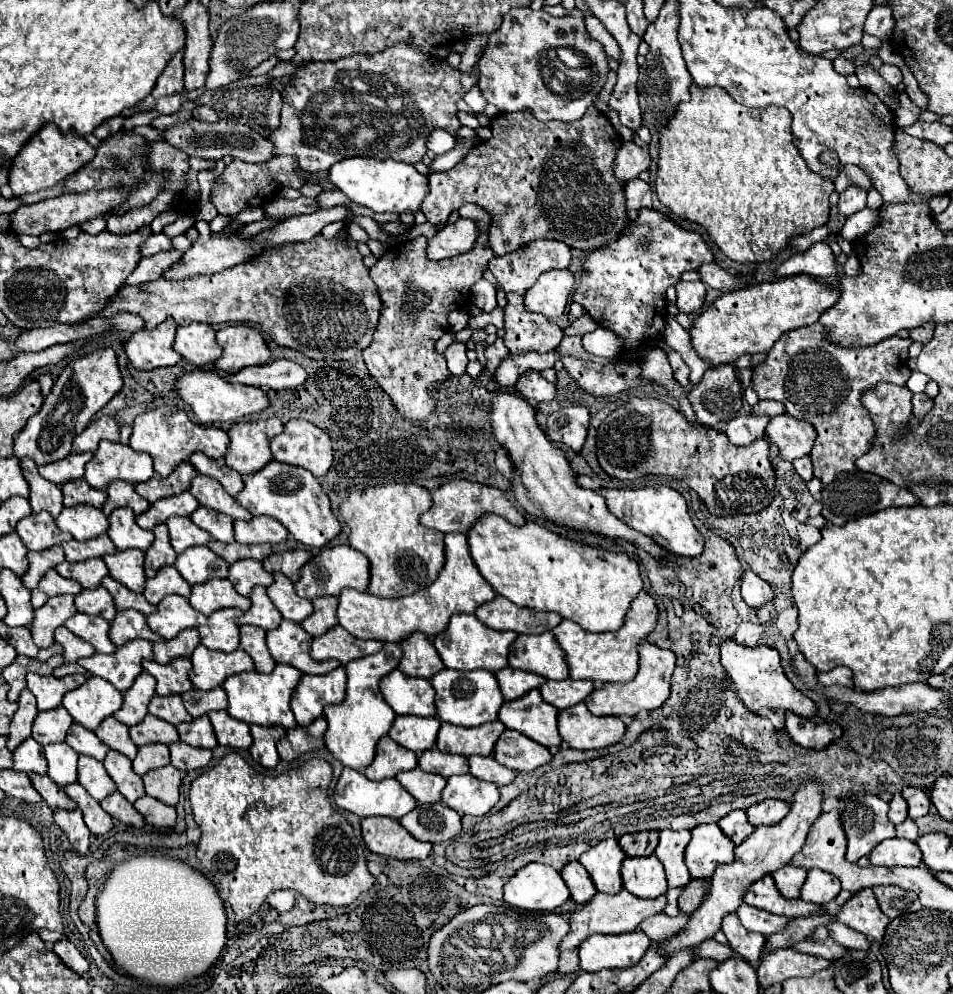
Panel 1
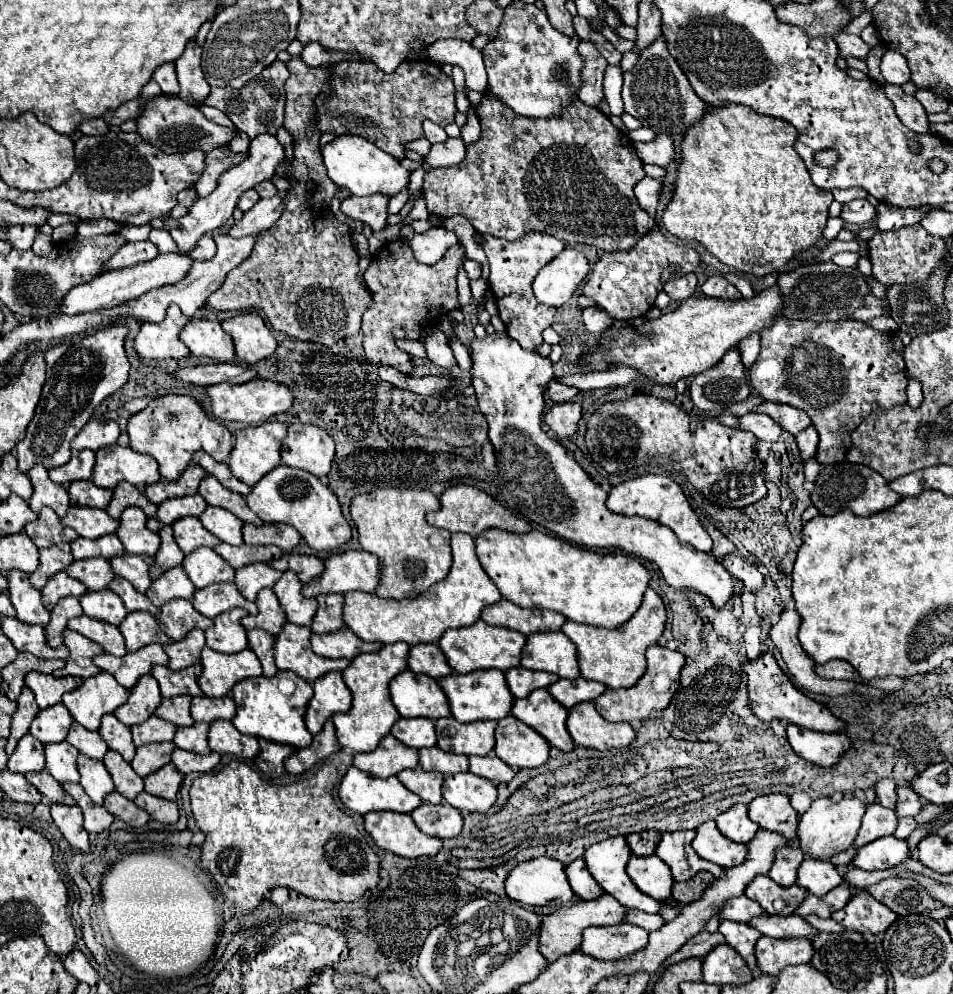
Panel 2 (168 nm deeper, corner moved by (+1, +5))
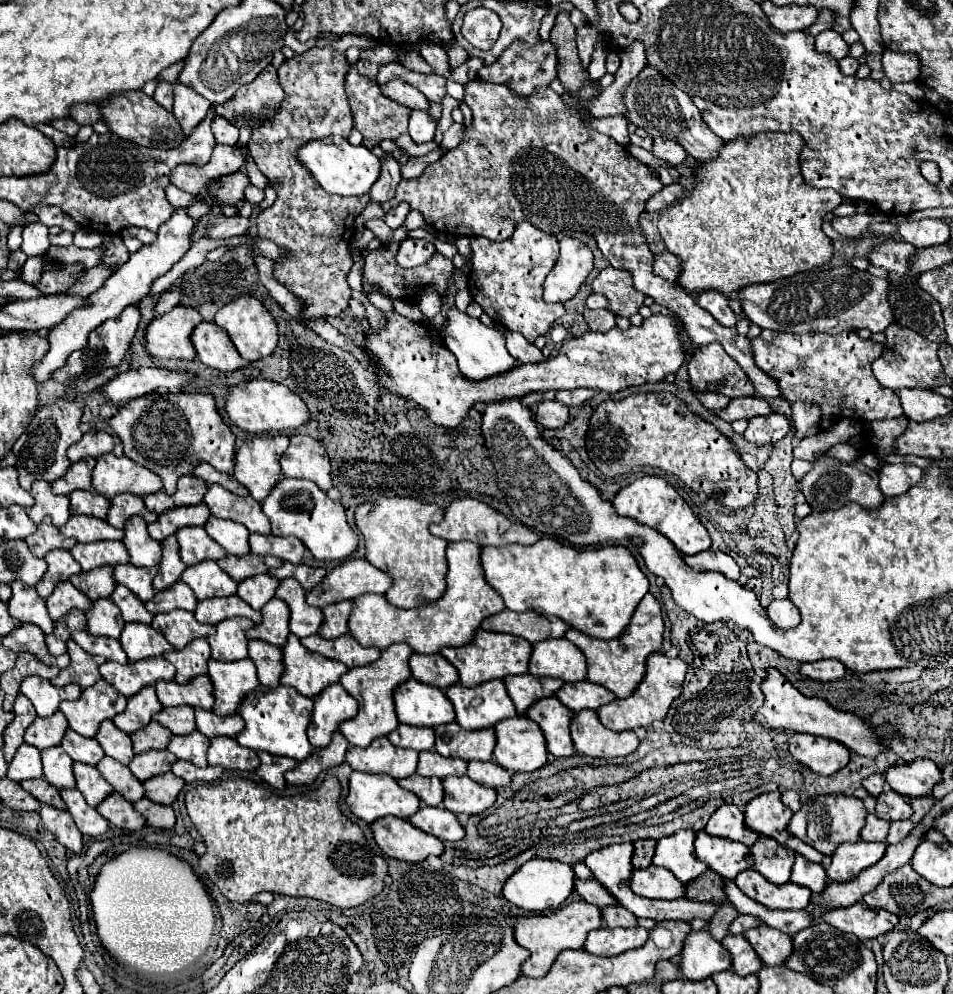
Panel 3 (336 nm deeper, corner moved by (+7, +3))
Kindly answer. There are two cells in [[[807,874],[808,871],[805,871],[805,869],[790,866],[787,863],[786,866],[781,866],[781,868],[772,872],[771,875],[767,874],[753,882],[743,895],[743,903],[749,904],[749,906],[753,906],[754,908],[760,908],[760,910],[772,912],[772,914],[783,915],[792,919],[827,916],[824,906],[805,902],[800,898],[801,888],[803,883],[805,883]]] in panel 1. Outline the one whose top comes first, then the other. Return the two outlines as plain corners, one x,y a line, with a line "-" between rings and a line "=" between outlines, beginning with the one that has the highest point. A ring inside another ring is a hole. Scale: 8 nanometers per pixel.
787,863
786,866
781,866
771,873
773,881
777,885
778,893
782,898
786,900
794,900
800,897
801,888
805,879
807,878
808,871
801,869
801,867
790,866
=
767,874
753,882
743,895
743,903
772,914
790,918
827,916
824,906
805,902
803,899
786,900
778,893
773,877

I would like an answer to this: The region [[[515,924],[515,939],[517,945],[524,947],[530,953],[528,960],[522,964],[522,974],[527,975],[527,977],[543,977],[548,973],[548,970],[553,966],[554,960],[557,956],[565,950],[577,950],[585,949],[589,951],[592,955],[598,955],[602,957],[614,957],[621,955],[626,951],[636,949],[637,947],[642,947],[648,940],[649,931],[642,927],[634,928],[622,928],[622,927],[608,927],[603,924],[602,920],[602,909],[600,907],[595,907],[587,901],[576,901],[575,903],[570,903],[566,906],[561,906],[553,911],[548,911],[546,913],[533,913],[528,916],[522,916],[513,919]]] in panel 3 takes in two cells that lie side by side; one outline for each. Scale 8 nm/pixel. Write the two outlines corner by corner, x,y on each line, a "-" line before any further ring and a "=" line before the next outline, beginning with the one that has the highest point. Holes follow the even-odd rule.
576,901
546,913
533,913
513,919
517,945
530,953
528,960
522,964
522,974
527,977
543,977
553,966
557,956
565,950
583,949
588,932
603,927
602,909
587,901
=
603,925
600,929
591,930
585,939
583,949
589,951
592,955
602,957
614,957
621,955
626,951
642,947
648,940
649,931
642,927
622,928
622,927
608,927

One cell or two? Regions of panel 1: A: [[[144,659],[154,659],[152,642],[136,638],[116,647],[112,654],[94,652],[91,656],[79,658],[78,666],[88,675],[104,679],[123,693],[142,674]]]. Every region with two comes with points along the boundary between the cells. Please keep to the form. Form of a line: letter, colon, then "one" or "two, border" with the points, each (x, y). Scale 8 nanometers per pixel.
A: one

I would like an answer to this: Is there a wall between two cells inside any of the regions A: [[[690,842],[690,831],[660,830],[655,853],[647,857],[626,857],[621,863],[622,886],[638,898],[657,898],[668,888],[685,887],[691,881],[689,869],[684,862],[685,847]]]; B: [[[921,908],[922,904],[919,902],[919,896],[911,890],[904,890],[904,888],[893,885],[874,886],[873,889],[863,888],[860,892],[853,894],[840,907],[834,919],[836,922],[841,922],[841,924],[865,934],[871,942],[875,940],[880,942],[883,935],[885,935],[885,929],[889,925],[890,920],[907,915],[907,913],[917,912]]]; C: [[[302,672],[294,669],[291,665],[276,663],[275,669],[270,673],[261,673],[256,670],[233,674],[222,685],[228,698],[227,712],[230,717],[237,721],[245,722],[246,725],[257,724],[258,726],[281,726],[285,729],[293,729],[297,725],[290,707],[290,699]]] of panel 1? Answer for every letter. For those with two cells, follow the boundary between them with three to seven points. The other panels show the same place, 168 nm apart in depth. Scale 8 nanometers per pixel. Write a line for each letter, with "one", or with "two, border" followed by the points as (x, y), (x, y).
A: two, border (655, 853), (654, 855), (663, 867), (668, 887)
B: two, border (872, 889), (878, 907), (890, 919)
C: one

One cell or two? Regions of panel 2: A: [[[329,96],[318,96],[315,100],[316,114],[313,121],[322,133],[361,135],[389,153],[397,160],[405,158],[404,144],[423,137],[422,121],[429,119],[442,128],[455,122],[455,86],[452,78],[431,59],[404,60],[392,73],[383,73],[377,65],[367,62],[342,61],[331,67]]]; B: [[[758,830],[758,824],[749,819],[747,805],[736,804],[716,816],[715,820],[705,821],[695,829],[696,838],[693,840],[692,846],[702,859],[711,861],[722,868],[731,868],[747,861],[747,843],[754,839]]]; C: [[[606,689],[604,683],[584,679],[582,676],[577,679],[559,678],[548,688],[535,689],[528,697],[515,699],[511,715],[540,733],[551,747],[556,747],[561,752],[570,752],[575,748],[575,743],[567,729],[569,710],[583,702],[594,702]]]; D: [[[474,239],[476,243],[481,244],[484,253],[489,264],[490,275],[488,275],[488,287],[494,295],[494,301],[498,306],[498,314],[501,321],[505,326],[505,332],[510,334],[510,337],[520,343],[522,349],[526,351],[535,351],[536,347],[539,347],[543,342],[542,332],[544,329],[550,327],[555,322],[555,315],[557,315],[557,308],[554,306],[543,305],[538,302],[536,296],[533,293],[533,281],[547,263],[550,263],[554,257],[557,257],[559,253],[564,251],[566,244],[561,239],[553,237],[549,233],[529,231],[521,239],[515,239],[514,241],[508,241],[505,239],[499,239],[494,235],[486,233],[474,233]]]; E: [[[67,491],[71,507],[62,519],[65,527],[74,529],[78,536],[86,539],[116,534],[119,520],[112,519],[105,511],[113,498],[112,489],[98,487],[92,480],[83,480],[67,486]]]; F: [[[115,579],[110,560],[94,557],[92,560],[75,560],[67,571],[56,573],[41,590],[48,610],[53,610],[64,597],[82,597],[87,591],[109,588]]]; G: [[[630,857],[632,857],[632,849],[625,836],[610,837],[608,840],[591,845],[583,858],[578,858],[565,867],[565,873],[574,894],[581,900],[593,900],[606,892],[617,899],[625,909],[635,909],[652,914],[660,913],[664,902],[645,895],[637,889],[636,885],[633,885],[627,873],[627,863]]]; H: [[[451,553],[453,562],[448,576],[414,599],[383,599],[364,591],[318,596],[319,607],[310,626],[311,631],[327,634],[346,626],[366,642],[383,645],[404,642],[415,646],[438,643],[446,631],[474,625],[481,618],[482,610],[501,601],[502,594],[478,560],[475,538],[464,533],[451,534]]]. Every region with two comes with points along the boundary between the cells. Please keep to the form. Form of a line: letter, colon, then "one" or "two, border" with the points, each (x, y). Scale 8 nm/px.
A: one
B: two, border (715, 820), (717, 828), (723, 834), (733, 840), (746, 844)
C: two, border (548, 688), (547, 690), (568, 710)
D: one
E: two, border (71, 506), (88, 506), (104, 510)
F: two, border (64, 572), (79, 580), (89, 590)
G: two, border (583, 857), (583, 861), (591, 876), (604, 892)
H: two, border (344, 594), (342, 613), (345, 625)

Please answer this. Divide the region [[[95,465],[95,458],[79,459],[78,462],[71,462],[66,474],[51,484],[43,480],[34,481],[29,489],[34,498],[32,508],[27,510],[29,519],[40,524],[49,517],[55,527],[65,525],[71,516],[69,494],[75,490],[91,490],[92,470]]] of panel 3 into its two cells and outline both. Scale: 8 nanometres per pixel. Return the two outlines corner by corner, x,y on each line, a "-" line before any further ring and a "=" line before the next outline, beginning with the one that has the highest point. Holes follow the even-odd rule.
95,458
71,462
66,474
51,483
51,491
54,492
54,495
69,496
75,490
91,490
92,470
94,470
95,465
=
43,480
34,481
29,493
34,498
32,508
27,510
32,522
40,524
43,519
49,517
55,527
60,528
61,525
66,524
71,516
69,496
54,495
51,491
51,484

